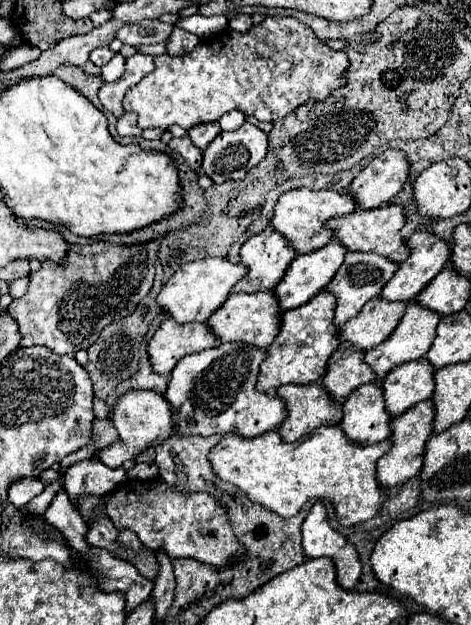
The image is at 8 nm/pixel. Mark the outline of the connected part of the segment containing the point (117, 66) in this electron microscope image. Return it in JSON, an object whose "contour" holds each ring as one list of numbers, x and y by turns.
{"contour":[[116,54,104,68,102,68,102,78,104,82,116,82,124,72,124,60,120,54]]}

